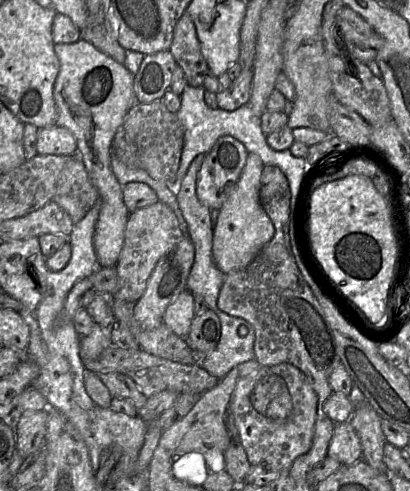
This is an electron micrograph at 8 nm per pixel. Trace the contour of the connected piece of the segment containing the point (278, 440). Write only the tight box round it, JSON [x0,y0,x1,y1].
[228,363,317,471]

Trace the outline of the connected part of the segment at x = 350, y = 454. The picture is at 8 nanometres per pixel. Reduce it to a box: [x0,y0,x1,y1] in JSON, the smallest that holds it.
[327,423,362,465]

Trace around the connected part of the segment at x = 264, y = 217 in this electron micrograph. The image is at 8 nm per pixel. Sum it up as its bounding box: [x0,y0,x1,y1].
[212,153,274,275]

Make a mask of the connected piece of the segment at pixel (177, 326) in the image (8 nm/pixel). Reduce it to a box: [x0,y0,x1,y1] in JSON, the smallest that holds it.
[162,290,195,337]

